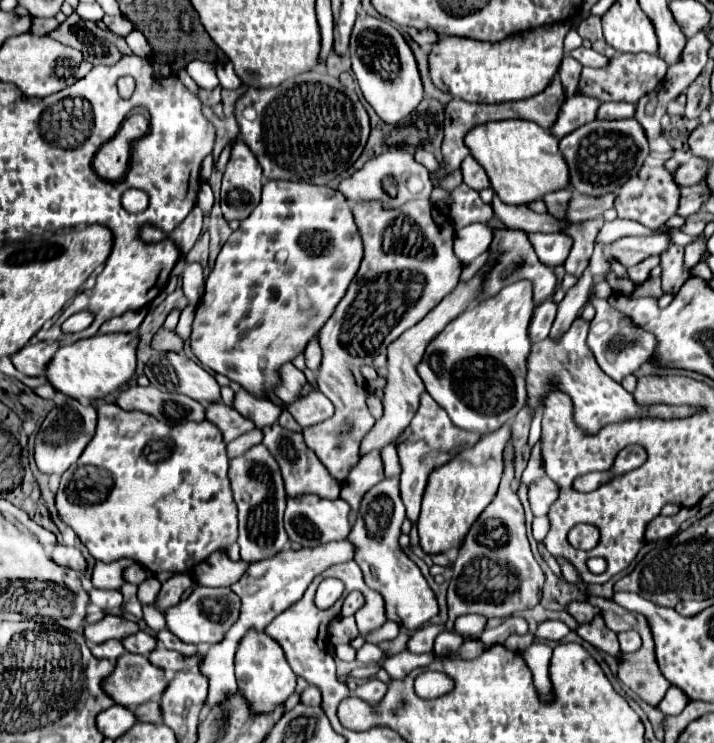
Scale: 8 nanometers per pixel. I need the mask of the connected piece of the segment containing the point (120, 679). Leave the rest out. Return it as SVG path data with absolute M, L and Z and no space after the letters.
M124 652L118 660L116 660L116 668L110 676L106 676L102 680L102 690L120 706L126 706L132 710L132 706L144 704L152 698L160 698L162 690L168 684L168 676L164 674L164 670L160 670L158 666L152 666L148 662L146 656L142 654L132 654L132 652Z

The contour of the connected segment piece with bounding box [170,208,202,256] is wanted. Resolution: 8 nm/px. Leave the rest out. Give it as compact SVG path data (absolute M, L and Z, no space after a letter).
M194 208L192 216L186 218L186 220L170 234L170 238L176 240L178 250L182 252L182 256L186 256L186 254L190 252L190 248L196 244L200 232L202 232L202 210Z

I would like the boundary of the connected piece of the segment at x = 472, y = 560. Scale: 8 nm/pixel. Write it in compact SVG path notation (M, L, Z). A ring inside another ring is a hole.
M512 446L506 448L504 460L506 460L506 468L504 468L500 488L494 500L482 512L482 516L478 516L478 520L472 524L470 532L466 534L466 540L462 542L458 550L458 558L454 562L454 574L448 586L448 628L452 628L454 620L464 614L480 614L486 618L510 616L518 610L534 608L540 602L544 574L530 552L526 526L524 526L524 510L512 488L512 482L514 482ZM480 564L492 564L492 566L486 566L486 568L492 568L488 570L490 576L484 574L484 578L480 578L482 576ZM486 580L518 580L518 588L514 588L512 592L506 592L504 600L500 604L494 604L486 596Z

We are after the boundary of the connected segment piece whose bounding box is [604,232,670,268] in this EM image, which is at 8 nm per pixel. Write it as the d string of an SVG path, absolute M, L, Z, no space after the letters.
M666 232L650 234L650 236L628 236L628 238L620 238L612 242L610 246L606 246L604 254L608 260L610 258L618 260L624 268L632 268L644 258L664 252L668 244L670 244L670 236Z

